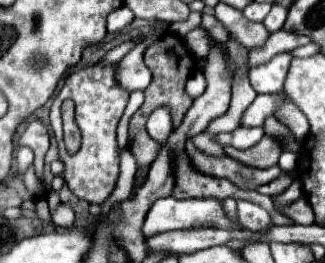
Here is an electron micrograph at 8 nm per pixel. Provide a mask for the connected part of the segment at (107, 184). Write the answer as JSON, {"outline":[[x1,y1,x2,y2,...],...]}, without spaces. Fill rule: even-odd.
{"outline":[[94,64,72,72,66,78,58,96,54,98,50,110,50,124,60,146,60,160,64,164,64,172,60,176,78,198,88,200,90,204,104,204,110,198,120,174,120,148,116,142,116,126,124,114,130,92,118,86,114,74,116,74,116,64],[66,98,72,98,76,102,76,124,80,126,82,132,82,146,74,156,66,154,62,140,60,106]]}

